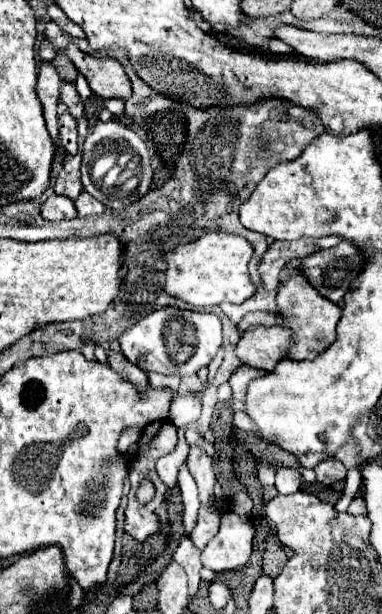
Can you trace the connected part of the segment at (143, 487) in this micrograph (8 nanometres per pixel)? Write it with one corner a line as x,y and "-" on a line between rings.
145,479
140,483
136,491
136,497
139,503
145,503
145,505
147,505
147,503
153,499
153,493
155,493
153,484

